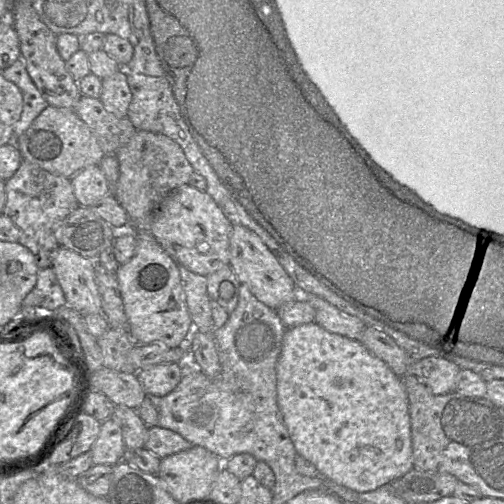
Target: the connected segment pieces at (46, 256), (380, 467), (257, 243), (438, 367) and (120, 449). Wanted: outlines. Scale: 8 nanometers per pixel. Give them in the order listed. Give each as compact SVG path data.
M22 159L16 173L5 181L5 192L3 214L19 228L18 242L32 252L40 269L51 267L51 254L59 247L53 233L54 226L80 206L74 195L71 179L51 174Z
M315 322L286 328L276 364L276 387L277 405L297 455L315 466L319 475L326 480L359 493L366 493L402 477L414 467L409 401L402 380L358 340L329 332Z
M231 226L228 265L239 283L245 285L257 300L273 310L277 310L301 295L275 256L260 238L247 228Z
M429 355L411 364L415 375L433 394L443 395L455 391L460 371L450 359Z
M115 418L101 422L100 433L90 452L95 465L116 465L123 460L125 445L121 426Z

